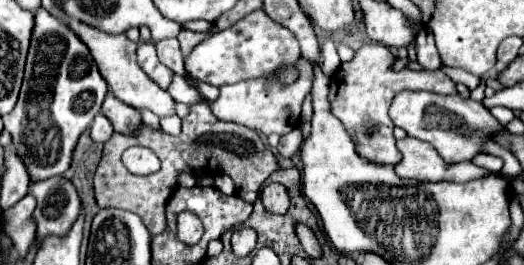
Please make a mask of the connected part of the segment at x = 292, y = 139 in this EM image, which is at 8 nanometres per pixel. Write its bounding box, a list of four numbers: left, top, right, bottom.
[276,129,302,157]

